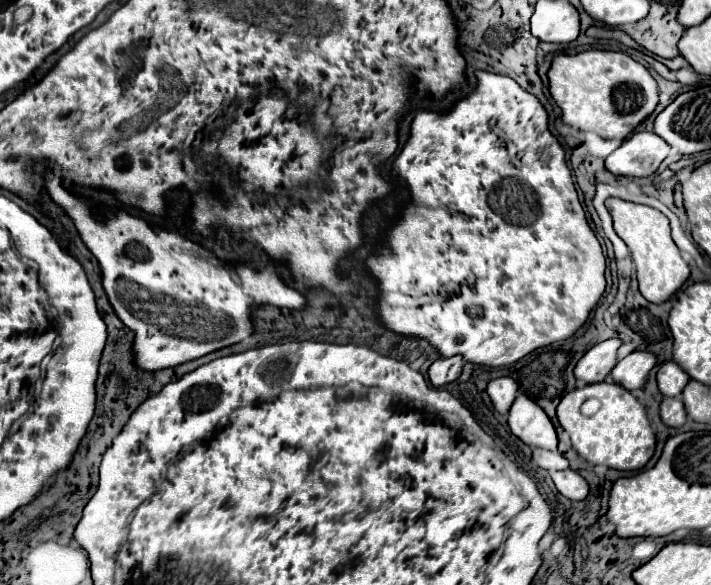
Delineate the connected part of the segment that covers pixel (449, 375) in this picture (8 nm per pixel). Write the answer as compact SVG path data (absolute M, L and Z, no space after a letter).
M460 354L450 356L450 358L438 358L436 362L432 362L432 366L428 368L428 378L432 382L432 386L440 388L444 384L454 382L464 366L464 358Z

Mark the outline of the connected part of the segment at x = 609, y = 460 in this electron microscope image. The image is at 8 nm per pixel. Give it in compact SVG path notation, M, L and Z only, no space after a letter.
M598 382L568 392L560 400L556 416L560 426L570 434L572 448L590 464L632 472L642 470L654 454L656 436L650 428L646 408L618 384Z

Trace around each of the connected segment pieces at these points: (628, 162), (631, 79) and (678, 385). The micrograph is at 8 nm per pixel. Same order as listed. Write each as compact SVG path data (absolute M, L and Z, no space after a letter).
M636 132L606 158L606 168L616 176L650 176L668 152L670 146L658 134Z
M586 50L578 54L556 54L550 72L550 94L562 110L564 124L596 132L608 140L626 140L658 104L658 84L640 62L624 52Z
M666 362L666 364L660 366L660 370L656 374L656 380L658 380L658 388L664 396L678 398L690 378L676 362Z

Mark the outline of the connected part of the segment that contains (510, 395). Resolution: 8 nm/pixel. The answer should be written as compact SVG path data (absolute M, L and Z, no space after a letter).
M502 376L502 378L494 378L488 382L488 396L494 404L494 408L506 416L514 398L516 398L516 390L518 390L518 384L510 378L510 376Z

